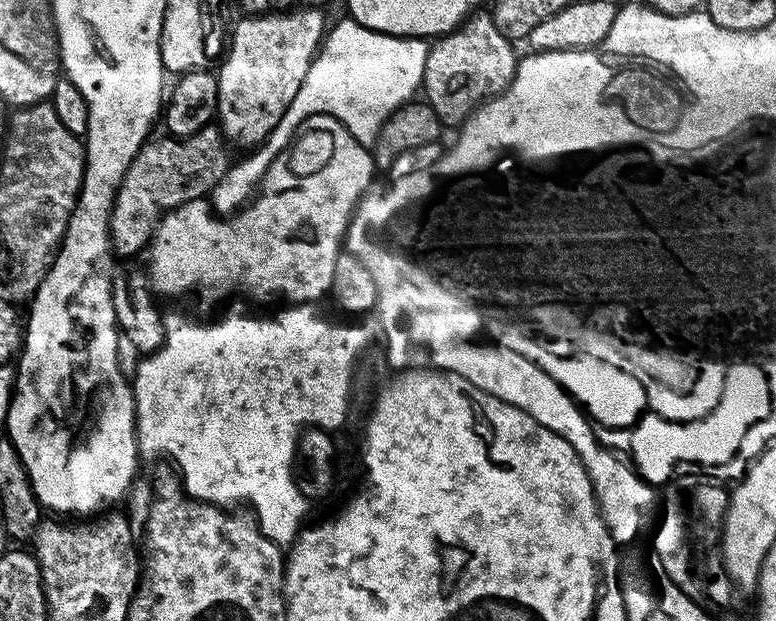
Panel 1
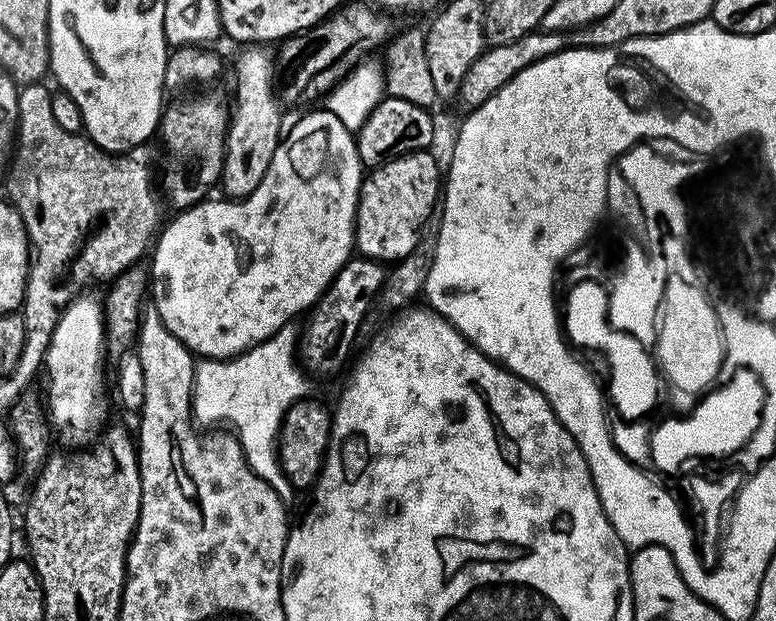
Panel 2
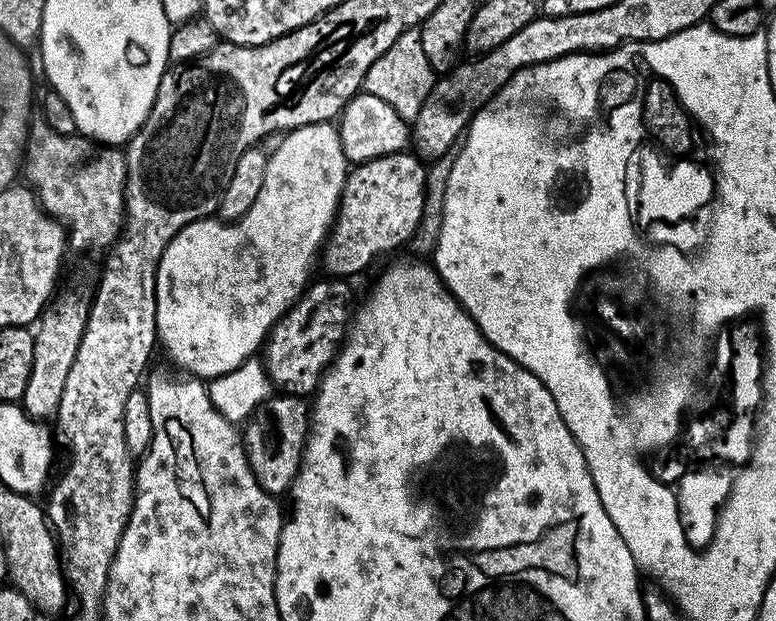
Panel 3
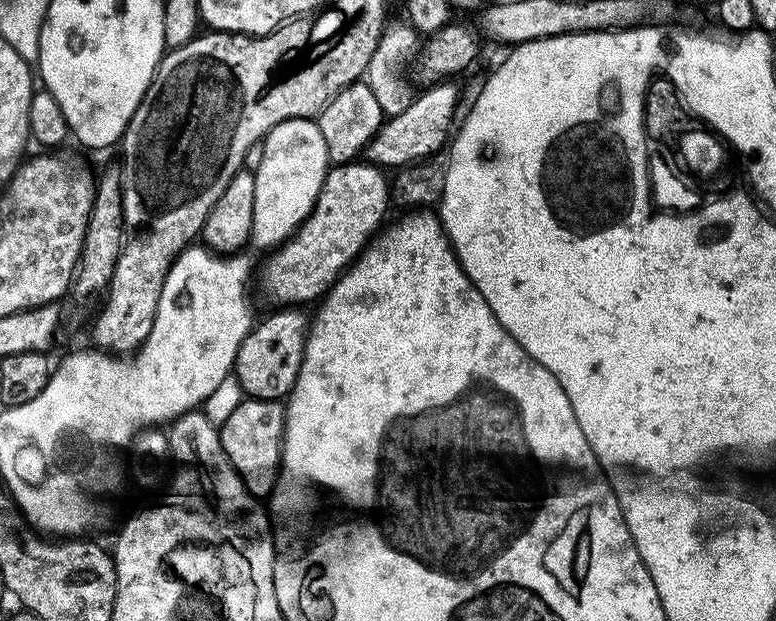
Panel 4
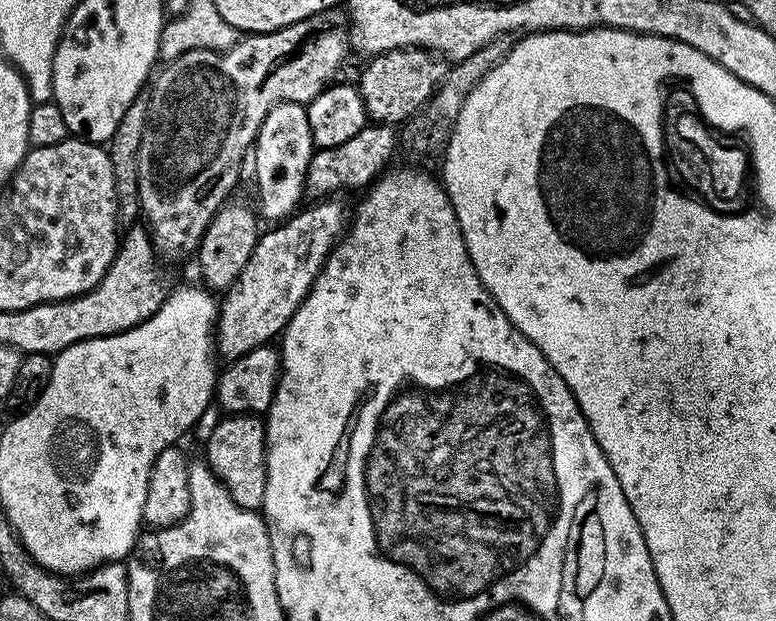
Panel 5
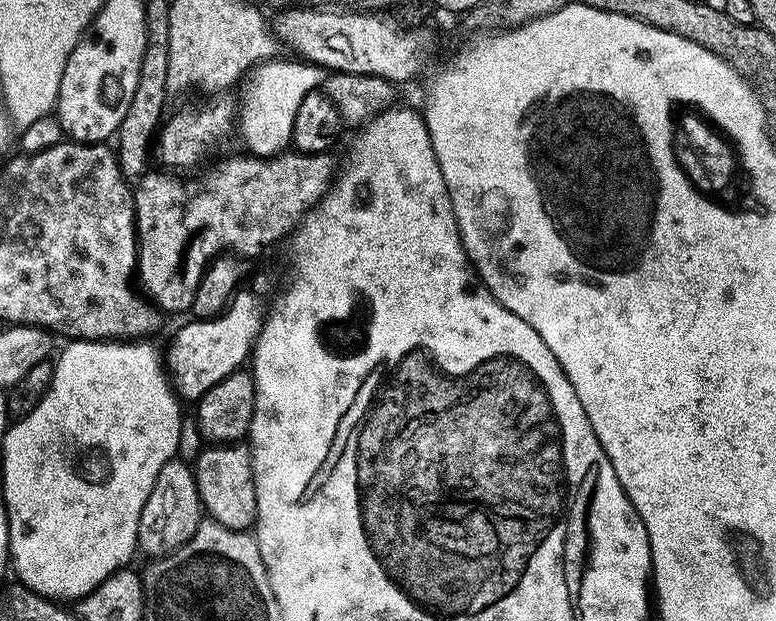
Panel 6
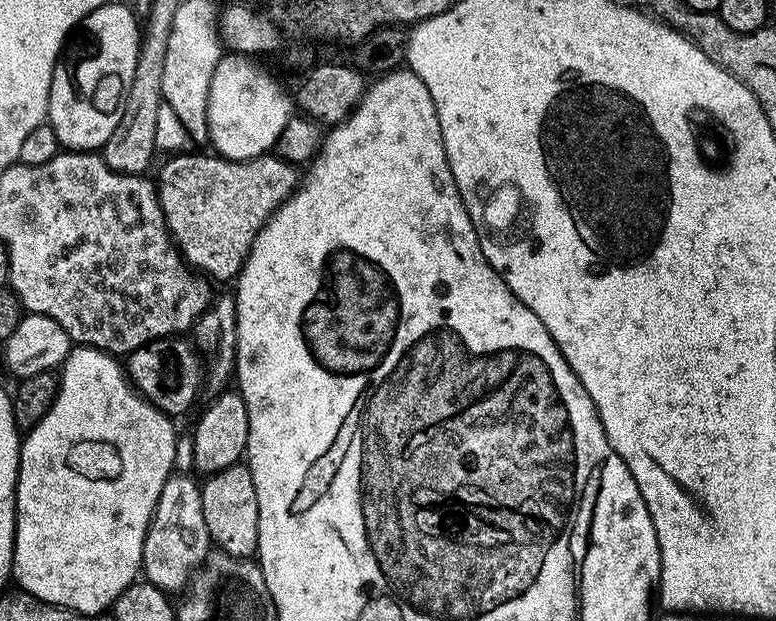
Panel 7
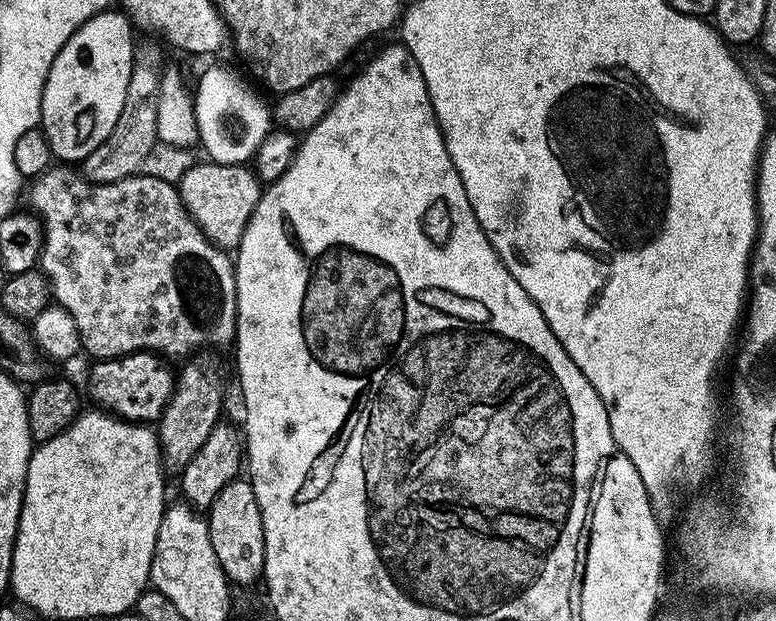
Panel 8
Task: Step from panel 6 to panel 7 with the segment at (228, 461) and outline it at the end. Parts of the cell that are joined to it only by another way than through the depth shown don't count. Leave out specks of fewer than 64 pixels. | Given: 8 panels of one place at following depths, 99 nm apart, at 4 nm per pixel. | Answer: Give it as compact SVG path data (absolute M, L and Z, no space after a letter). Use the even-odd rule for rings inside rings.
M247 463L226 466L226 470L211 473L205 480L200 492L211 543L231 556L251 557L258 546L258 494Z

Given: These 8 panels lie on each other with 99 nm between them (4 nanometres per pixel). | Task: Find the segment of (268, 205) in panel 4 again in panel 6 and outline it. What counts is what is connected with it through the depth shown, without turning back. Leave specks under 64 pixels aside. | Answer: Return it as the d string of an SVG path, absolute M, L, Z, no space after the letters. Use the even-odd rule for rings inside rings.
M296 58L282 59L266 59L247 73L248 85L244 88L244 101L241 99L238 104L238 132L244 136L252 132L252 119L260 120L264 112L272 112L272 128L264 132L264 148L268 154L287 149L291 145L294 114L298 114L298 105L308 92L319 89L322 84L322 72L316 65Z

